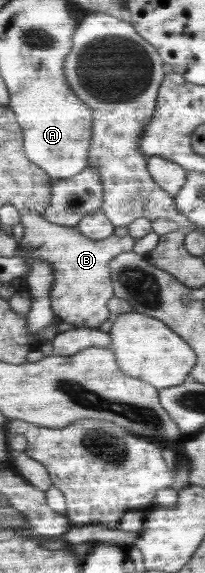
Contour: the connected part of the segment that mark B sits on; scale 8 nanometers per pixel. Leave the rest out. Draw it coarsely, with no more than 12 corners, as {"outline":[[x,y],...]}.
{"outline":[[21,212],[17,255],[53,265],[54,315],[76,328],[112,319],[111,262],[128,234],[99,241]]}

